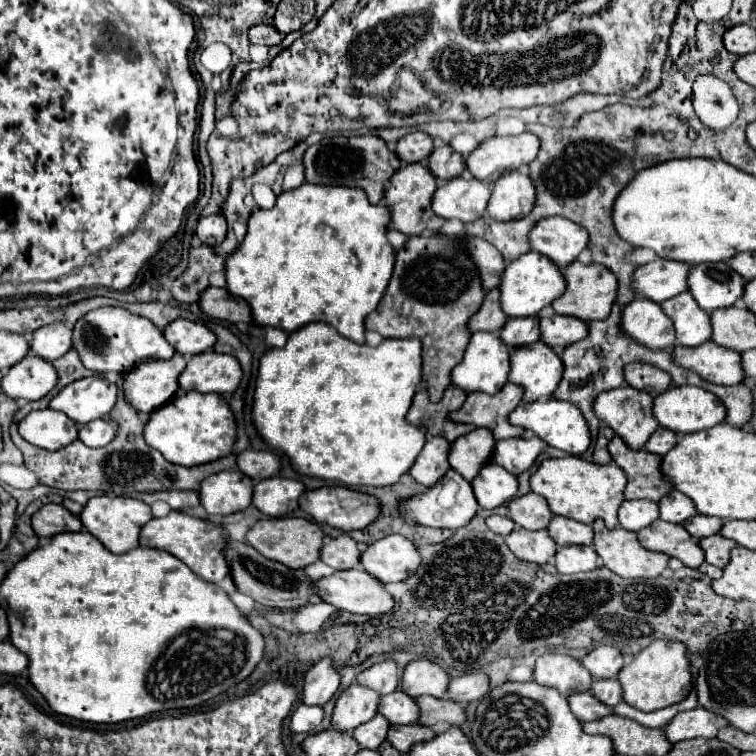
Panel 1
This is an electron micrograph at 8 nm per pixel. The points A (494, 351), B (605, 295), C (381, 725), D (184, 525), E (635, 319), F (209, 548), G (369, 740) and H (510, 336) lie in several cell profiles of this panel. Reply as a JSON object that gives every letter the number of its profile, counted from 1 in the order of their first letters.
{"A":1,"B":2,"C":3,"D":4,"E":5,"F":4,"G":3,"H":6}

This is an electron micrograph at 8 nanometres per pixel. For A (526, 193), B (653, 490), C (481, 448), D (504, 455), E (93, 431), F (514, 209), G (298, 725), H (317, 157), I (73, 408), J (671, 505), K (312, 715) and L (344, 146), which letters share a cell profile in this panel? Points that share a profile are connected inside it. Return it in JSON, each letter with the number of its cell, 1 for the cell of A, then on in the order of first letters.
{"A":1,"B":2,"C":3,"D":4,"E":5,"F":1,"G":6,"H":7,"I":8,"J":9,"K":6,"L":7}

